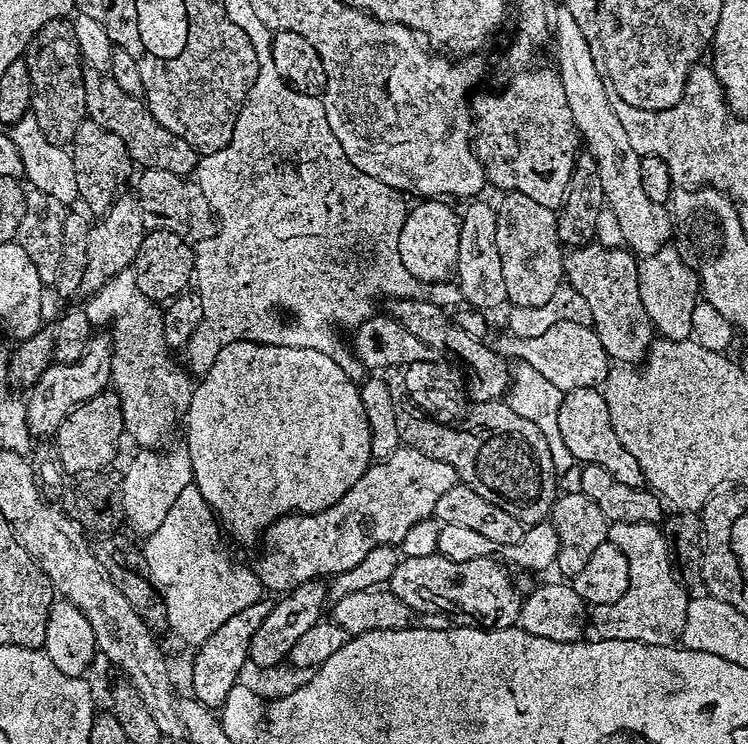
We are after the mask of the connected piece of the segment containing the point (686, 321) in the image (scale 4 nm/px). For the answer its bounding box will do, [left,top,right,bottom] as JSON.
[639,246,700,340]

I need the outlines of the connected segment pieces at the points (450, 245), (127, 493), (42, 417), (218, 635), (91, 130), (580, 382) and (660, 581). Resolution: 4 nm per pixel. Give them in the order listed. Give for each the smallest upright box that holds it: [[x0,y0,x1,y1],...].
[[398,198,460,286],[121,449,193,536],[26,335,111,438],[191,598,272,710],[70,119,134,214],[488,324,610,392],[590,520,690,644]]

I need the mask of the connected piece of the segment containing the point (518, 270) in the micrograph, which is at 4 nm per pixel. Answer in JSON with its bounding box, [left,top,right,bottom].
[496,191,566,308]

